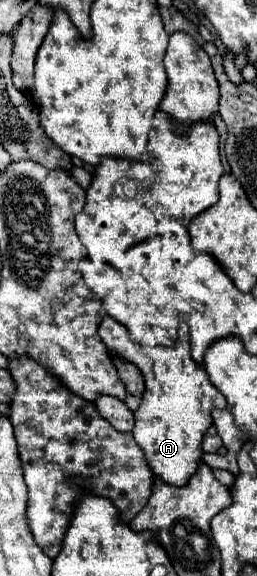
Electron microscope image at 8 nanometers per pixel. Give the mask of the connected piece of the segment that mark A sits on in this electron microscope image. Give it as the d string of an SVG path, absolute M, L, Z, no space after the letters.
M109 315L99 325L99 337L115 359L133 363L145 377L145 395L137 409L133 437L145 451L155 477L177 487L187 483L187 477L195 473L201 459L201 439L213 423L211 411L227 407L223 393L209 381L205 367L193 361L190 345L185 341L177 341L173 347L143 347L131 339L125 325Z

